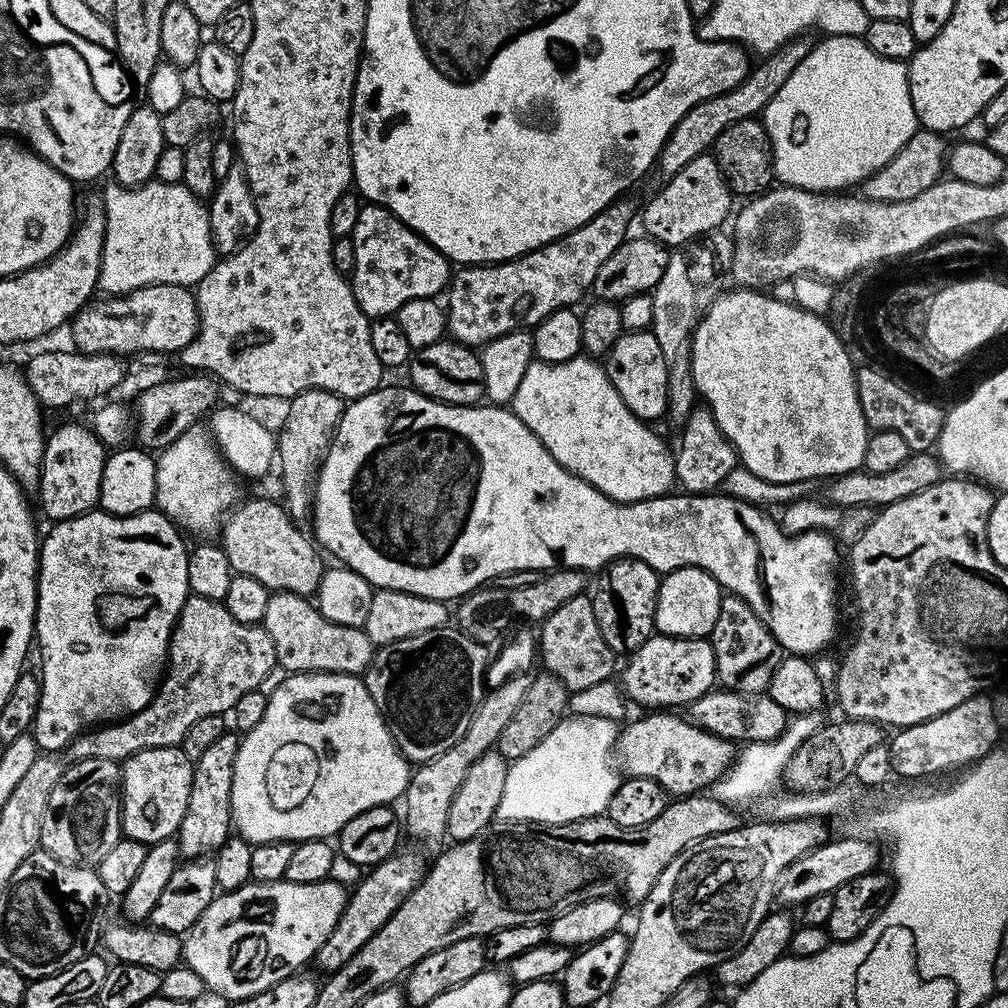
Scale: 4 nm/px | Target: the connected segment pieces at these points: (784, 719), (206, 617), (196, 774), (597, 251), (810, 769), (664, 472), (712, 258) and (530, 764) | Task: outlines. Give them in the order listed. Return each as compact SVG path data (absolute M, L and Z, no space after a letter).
M713 690L702 694L702 698L687 705L686 716L698 727L705 728L715 736L721 736L723 740L744 740L740 742L745 745L777 740L787 728L790 719L789 712L778 706L778 702L774 702L774 698L767 694L747 696L731 690Z
M189 595L188 600L182 606L180 616L176 619L176 627L172 629L172 638L168 641L168 662L166 671L161 679L160 687L156 689L156 694L152 700L141 712L135 712L134 715L127 717L119 722L109 722L103 726L97 727L95 730L85 730L68 745L66 749L66 756L69 761L75 762L78 760L85 760L86 758L110 758L117 762L129 760L134 754L138 754L147 748L174 748L186 738L186 730L190 730L190 726L194 726L194 722L199 722L200 719L207 716L224 716L231 713L238 702L238 698L242 694L249 694L261 687L264 679L271 674L272 668L277 667L276 655L274 654L274 642L270 642L270 634L268 631L258 624L243 624L238 622L238 618L230 615L230 610L226 610L226 606L219 600L211 600L210 598L202 598L201 596Z
M226 730L217 738L202 758L194 761L190 782L190 802L186 802L186 814L174 837L184 860L198 860L219 852L230 833L232 822L232 787L234 786L234 758L238 758L241 737L235 731Z
M621 198L599 212L589 224L581 224L561 240L553 240L525 256L499 264L461 267L446 289L451 339L476 350L500 335L510 334L520 325L532 330L551 312L571 309L572 303L591 289L602 262L624 244L631 224L632 204L628 198Z
M840 718L837 724L828 724L817 727L810 738L798 746L798 750L784 767L782 777L785 785L789 784L791 791L796 794L810 792L826 792L835 789L835 784L840 784L844 779L851 777L856 771L858 762L873 746L885 743L885 729L874 722Z
M581 354L570 358L566 362L558 362L557 364L548 364L544 360L536 360L532 362L526 370L526 374L522 377L522 382L515 391L510 410L517 418L524 423L530 430L530 434L534 434L534 438L538 438L538 442L542 442L542 446L546 446L546 450L551 456L560 463L564 469L570 474L574 474L578 478L582 478L586 482L590 482L590 486L594 486L602 494L606 494L612 500L617 500L620 504L636 504L640 500L653 500L656 496L662 496L673 491L676 484L676 461L674 459L673 449L664 445L664 440L655 432L655 427L649 426L645 421L639 420L633 414L626 402L618 394L618 390L614 390L614 386L610 382L608 373L593 357L587 354Z
M727 231L708 232L698 240L681 244L669 255L666 274L662 282L653 288L650 295L654 302L654 318L651 332L662 346L662 358L668 367L668 411L666 421L673 430L679 430L690 418L692 409L697 407L698 393L692 377L692 335L711 304L725 291L724 279L732 271L734 246Z
M572 714L561 720L530 754L509 763L497 817L561 824L607 813L610 798L621 782L614 763L617 735L617 721L610 718Z

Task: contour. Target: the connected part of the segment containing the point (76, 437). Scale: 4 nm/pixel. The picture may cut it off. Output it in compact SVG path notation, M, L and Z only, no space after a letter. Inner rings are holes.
M87 423L62 424L47 433L38 495L40 508L49 516L49 521L82 516L99 505L105 459L106 445L96 437Z

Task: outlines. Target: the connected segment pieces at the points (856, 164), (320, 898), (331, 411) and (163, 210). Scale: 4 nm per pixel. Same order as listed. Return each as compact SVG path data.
M828 36L821 44L817 43L812 51L806 54L806 58L802 58L802 62L798 62L798 66L790 74L790 78L786 78L786 82L782 82L782 90L778 90L778 94L774 94L774 98L770 98L770 102L764 107L762 119L764 129L768 131L768 137L772 143L772 167L775 179L781 185L789 188L804 188L807 192L825 194L851 189L848 188L851 184L863 185L864 179L867 176L873 176L882 166L886 166L886 162L890 162L890 158L894 158L894 154L898 154L898 150L902 150L902 146L906 146L906 142L910 142L910 138L918 130L914 106L910 102L907 63L903 60L891 60L874 54L874 50L870 50L870 46L866 46L859 36Z
M331 878L322 882L290 882L286 879L249 882L229 892L221 891L183 937L183 963L204 980L209 993L217 992L229 1002L262 994L286 977L297 975L303 964L311 965L315 961L322 942L326 942L326 938L330 938L330 930L338 926L338 918L348 905L349 895L345 885Z
M315 388L302 390L302 394L291 397L287 404L288 413L284 416L280 432L278 428L276 445L278 472L280 468L280 480L284 483L282 503L293 520L304 522L311 517L316 478L340 419L344 416L346 401L343 396L330 390Z
M153 179L149 183L141 184L139 188L124 188L118 183L109 182L102 188L102 195L106 234L98 285L101 293L108 296L126 296L129 292L151 284L192 288L200 284L206 274L210 274L218 259L218 253L210 234L208 209L205 201L195 196L185 184L167 184Z

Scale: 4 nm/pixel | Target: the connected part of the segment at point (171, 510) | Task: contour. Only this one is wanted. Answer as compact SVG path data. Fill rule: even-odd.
M199 431L182 434L159 453L156 461L155 507L181 529L212 532L215 528L217 531L226 513L241 499L241 481L237 473L228 467L227 460L221 456L211 435L207 431Z

